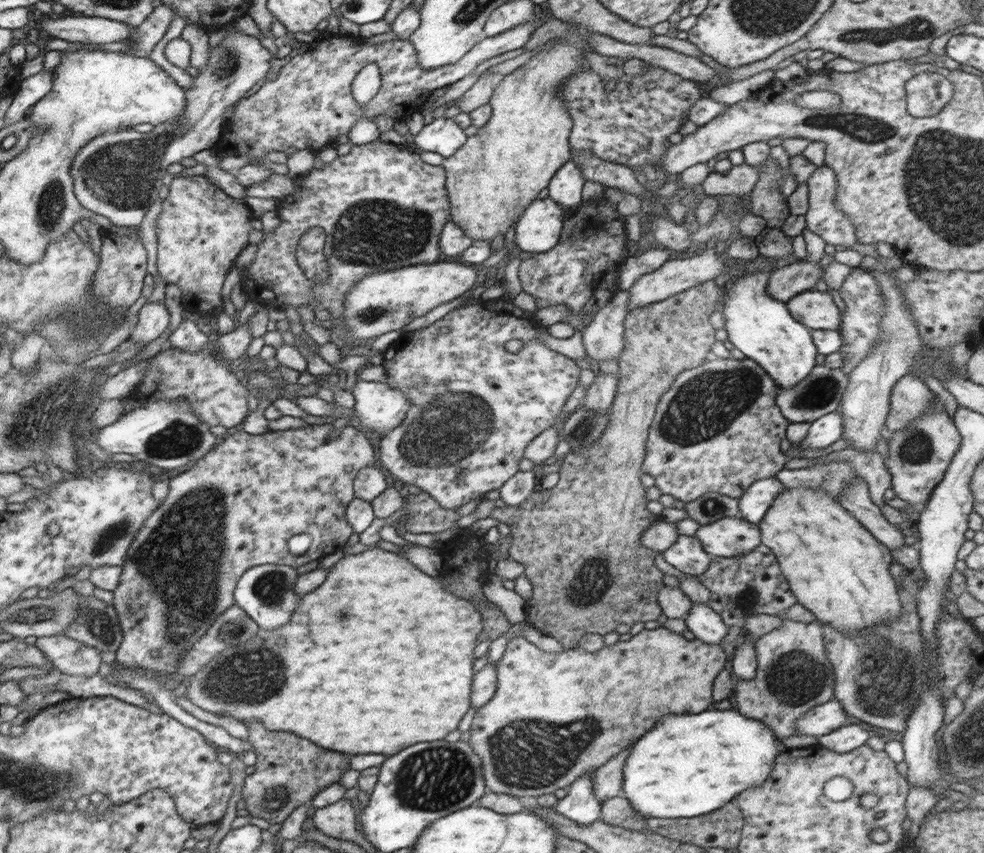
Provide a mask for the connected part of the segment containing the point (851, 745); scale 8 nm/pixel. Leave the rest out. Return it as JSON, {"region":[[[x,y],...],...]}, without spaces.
{"region":[[[856,724],[842,726],[829,734],[817,737],[819,746],[822,746],[838,754],[846,754],[850,750],[866,745],[869,736],[868,732]]]}

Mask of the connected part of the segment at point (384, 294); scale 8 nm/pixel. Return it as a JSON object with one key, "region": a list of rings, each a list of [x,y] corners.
{"region":[[[439,260],[431,265],[406,265],[399,269],[364,275],[362,279],[354,283],[354,287],[344,297],[344,306],[346,307],[344,307],[342,318],[344,320],[343,326],[348,329],[348,339],[352,341],[354,338],[368,340],[368,338],[376,338],[376,336],[386,334],[386,332],[392,332],[392,330],[400,330],[410,324],[414,318],[424,316],[434,307],[462,296],[466,291],[473,288],[476,278],[478,276],[472,265]]]}

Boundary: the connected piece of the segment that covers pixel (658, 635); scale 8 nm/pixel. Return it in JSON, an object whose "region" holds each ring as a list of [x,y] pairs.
{"region":[[[664,627],[644,629],[630,640],[592,653],[578,647],[566,648],[561,653],[544,652],[524,637],[515,637],[505,646],[504,656],[497,664],[496,692],[477,710],[469,742],[474,754],[482,760],[488,791],[532,800],[568,787],[582,774],[595,771],[630,746],[632,738],[644,734],[664,714],[698,714],[707,710],[712,705],[714,681],[731,657],[726,647],[705,644],[698,637],[687,640]]]}

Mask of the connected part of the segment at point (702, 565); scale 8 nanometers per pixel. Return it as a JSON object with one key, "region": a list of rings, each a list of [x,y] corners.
{"region":[[[678,535],[676,542],[662,552],[664,560],[686,575],[698,576],[708,570],[711,555],[694,535]]]}

